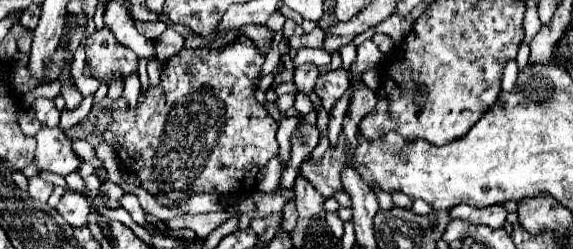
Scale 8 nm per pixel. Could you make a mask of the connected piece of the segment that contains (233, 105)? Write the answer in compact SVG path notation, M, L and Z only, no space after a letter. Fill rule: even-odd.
M239 36L235 42L227 44L221 50L181 50L165 62L161 84L149 88L147 94L139 96L135 108L129 108L123 98L115 102L103 98L101 102L93 104L93 118L97 112L101 112L101 108L109 108L109 112L113 112L113 124L109 124L109 128L103 132L101 140L109 142L115 148L123 166L129 172L137 174L141 188L149 190L151 194L163 190L169 200L179 200L185 194L247 194L253 190L259 170L273 156L277 156L279 148L275 140L277 122L255 100L255 80L261 76L261 66L263 56L259 54L257 46L245 36Z

